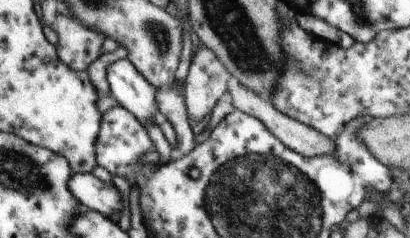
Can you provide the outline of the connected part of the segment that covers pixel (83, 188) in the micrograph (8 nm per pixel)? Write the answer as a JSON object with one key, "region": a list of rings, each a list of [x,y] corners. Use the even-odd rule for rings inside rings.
{"region":[[[73,173],[70,180],[70,191],[78,198],[83,207],[102,212],[105,216],[113,216],[123,210],[121,192],[113,183],[99,180],[95,174]]]}

